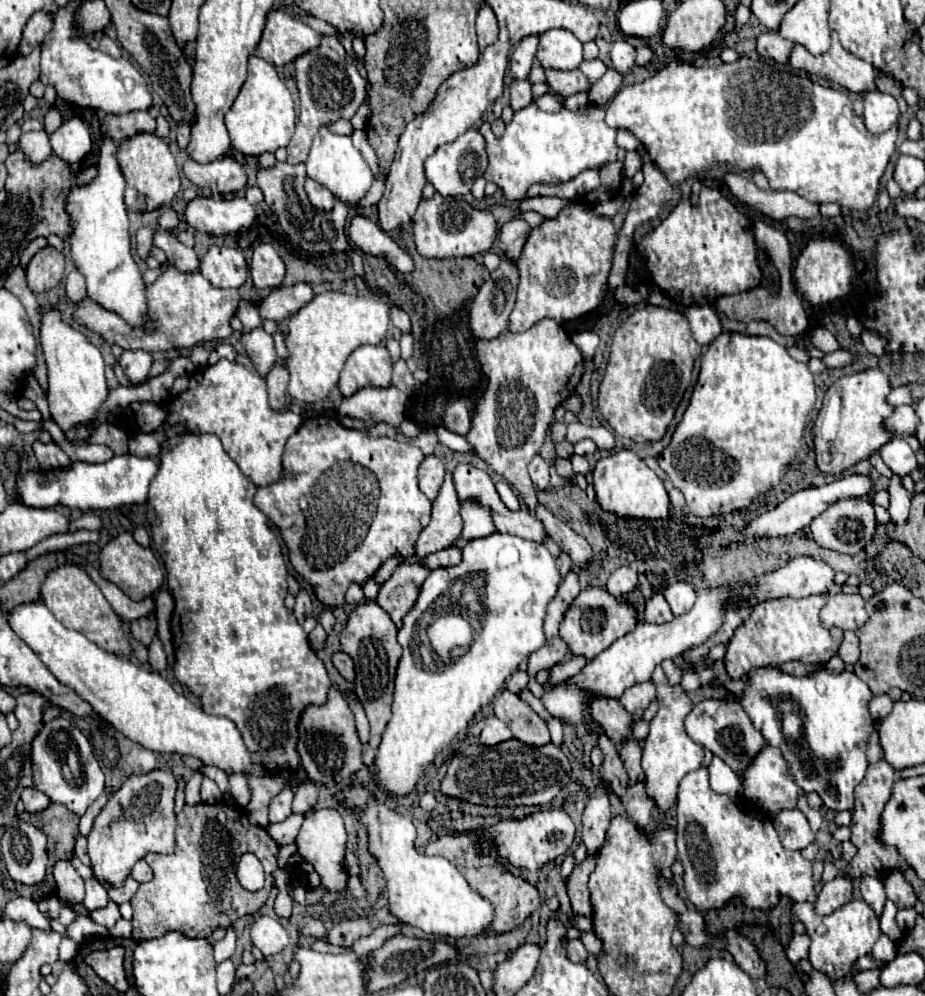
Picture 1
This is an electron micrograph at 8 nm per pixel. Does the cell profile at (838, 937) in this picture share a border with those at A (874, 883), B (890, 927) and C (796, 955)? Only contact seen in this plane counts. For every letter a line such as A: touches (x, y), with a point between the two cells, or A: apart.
A: touches (869, 904)
B: touches (879, 925)
C: touches (809, 945)

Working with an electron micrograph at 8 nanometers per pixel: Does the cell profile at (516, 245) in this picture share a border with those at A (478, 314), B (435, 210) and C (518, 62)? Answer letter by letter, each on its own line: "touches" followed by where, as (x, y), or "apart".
A: touches (508, 256)
B: touches (497, 237)
C: apart

